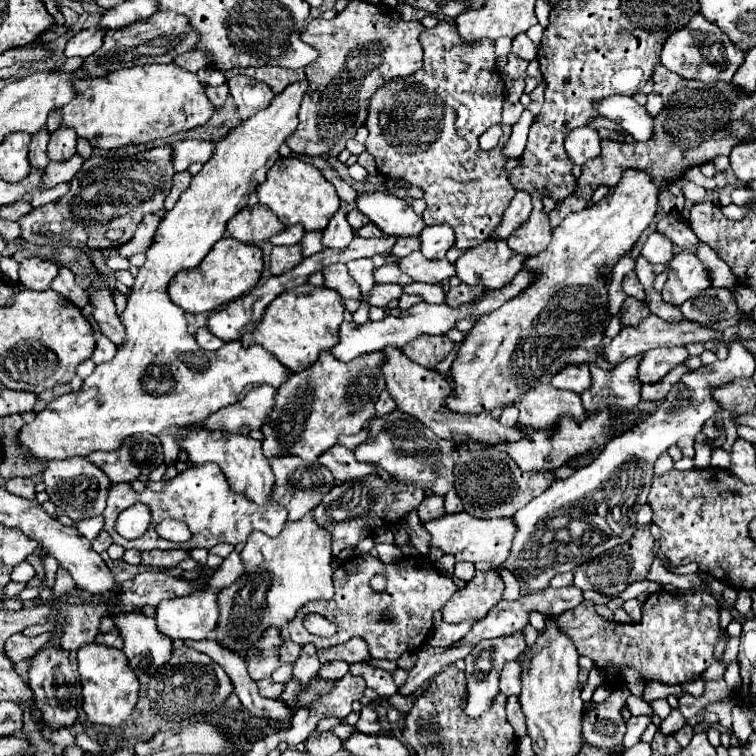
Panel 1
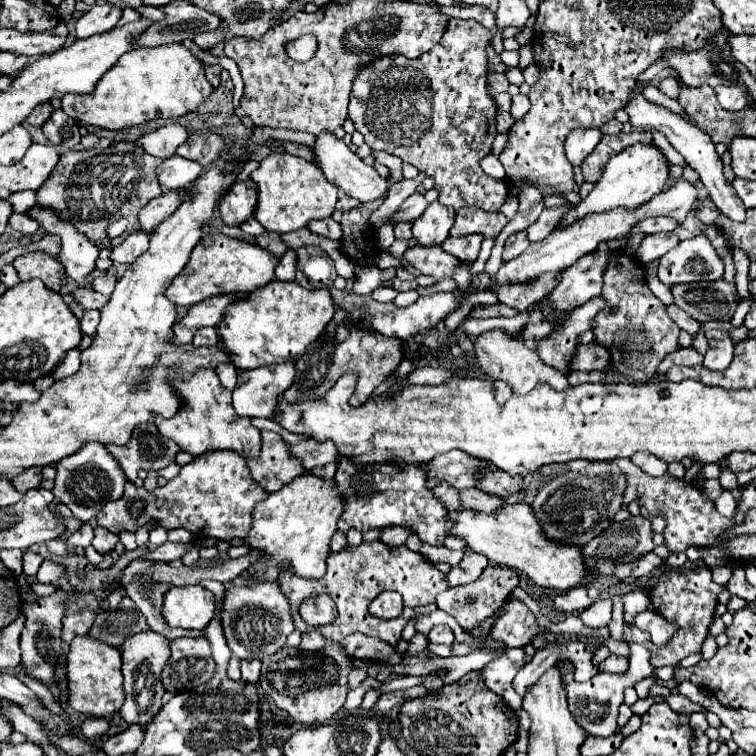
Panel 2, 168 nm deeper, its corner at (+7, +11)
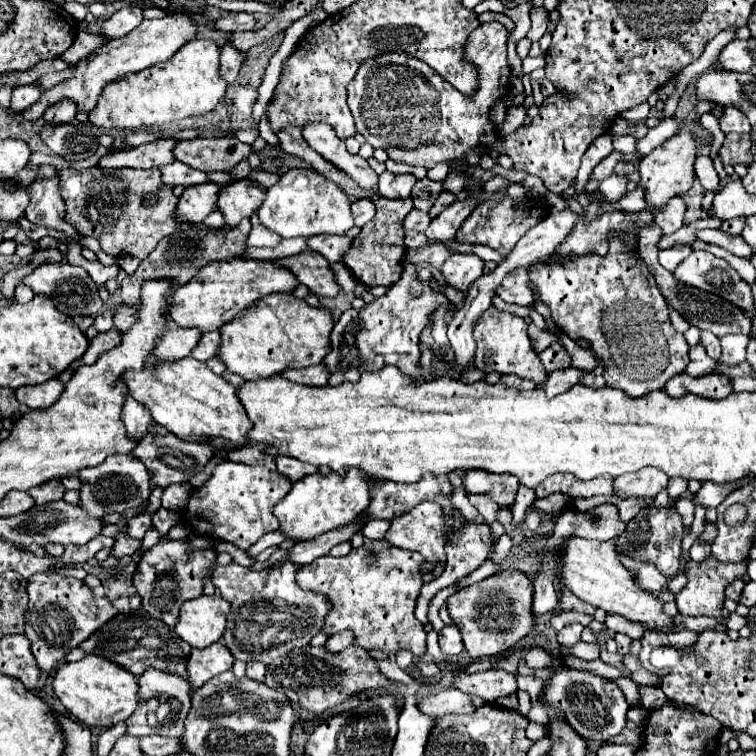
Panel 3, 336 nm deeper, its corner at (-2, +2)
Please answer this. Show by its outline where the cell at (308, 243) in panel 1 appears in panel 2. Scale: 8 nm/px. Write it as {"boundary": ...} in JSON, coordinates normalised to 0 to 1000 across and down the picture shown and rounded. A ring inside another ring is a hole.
{"boundary":[[[386,328],[378,331],[378,336],[370,341],[370,349],[365,354],[365,368],[373,373],[386,373],[389,370],[389,360],[392,360],[392,336]]]}

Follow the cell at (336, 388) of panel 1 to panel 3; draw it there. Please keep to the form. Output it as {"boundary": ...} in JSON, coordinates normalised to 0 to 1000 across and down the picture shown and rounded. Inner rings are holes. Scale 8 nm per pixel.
{"boundary":[[[536,351],[533,364],[515,385],[483,403],[480,409],[459,409],[438,438],[438,467],[427,475],[435,488],[435,509],[464,501],[464,488],[475,493],[483,488],[504,488],[507,483],[525,483],[536,496],[546,499],[549,507],[560,504],[554,485],[554,440],[565,430],[567,414],[573,414],[591,393],[567,380],[567,374],[554,372],[546,351]]]}

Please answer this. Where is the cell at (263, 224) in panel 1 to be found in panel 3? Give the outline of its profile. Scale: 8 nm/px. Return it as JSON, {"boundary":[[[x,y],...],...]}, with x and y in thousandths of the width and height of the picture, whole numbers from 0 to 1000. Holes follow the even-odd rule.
{"boundary":[[[313,237],[290,255],[287,274],[298,287],[303,300],[319,295],[319,290],[329,290],[351,266],[351,247],[335,245],[329,237]]]}

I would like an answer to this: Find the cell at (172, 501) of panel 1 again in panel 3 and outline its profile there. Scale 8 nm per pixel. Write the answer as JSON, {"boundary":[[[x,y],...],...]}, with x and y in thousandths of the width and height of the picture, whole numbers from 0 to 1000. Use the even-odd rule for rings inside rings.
{"boundary":[[[298,607],[282,623],[282,628],[258,647],[245,668],[247,687],[266,687],[274,697],[253,697],[258,705],[290,716],[300,716],[313,721],[316,726],[327,726],[340,718],[356,702],[366,702],[369,689],[358,679],[361,668],[366,668],[385,647],[385,636],[353,618],[332,618],[324,612],[308,612]]]}

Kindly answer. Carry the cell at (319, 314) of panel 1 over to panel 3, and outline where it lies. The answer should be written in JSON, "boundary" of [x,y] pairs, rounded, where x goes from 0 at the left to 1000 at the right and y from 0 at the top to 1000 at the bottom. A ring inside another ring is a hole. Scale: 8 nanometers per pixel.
{"boundary":[[[388,388],[382,390],[356,390],[340,398],[340,403],[332,403],[312,418],[303,430],[295,430],[292,438],[292,462],[287,472],[300,483],[300,491],[319,496],[324,504],[340,504],[358,496],[366,496],[369,491],[385,485],[398,488],[409,483],[419,483],[430,475],[430,470],[438,464],[438,435],[440,435],[440,414],[433,406],[411,406],[403,401],[403,396],[393,396]]]}

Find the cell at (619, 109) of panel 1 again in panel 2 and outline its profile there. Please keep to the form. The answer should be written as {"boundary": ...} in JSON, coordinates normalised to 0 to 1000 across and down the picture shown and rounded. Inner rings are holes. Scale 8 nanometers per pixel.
{"boundary":[[[849,124],[839,127],[831,140],[828,140],[828,148],[833,151],[833,164],[847,175],[849,169],[870,169],[873,175],[881,177],[881,183],[886,185],[886,190],[902,204],[902,209],[907,212],[910,220],[915,220],[929,243],[937,249],[937,257],[942,262],[942,267],[947,270],[947,275],[952,275],[952,280],[958,280],[960,288],[971,291],[971,294],[984,294],[987,291],[987,275],[981,266],[974,259],[971,249],[963,249],[963,238],[958,235],[955,230],[955,214],[944,198],[944,190],[939,185],[939,180],[926,172],[923,167],[915,167],[913,161],[907,161],[905,156],[899,156],[897,151],[886,148],[884,143],[876,143],[870,138],[860,138]]]}

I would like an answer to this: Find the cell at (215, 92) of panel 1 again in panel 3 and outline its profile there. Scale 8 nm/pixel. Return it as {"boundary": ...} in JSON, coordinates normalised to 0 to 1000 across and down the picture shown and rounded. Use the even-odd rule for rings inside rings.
{"boundary":[[[300,57],[292,67],[292,99],[300,110],[308,110],[308,104],[316,97],[316,89],[321,83],[324,70],[316,70],[306,57]]]}

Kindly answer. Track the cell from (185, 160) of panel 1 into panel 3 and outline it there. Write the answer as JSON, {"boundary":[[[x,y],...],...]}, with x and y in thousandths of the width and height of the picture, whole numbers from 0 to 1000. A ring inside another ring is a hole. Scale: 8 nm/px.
{"boundary":[[[210,184],[210,187],[202,187],[202,189],[192,189],[192,192],[184,192],[184,194],[163,194],[157,200],[147,200],[142,202],[139,208],[131,210],[131,218],[128,221],[179,221],[179,224],[213,224],[216,218],[224,218],[231,205],[229,205],[229,197],[234,194],[237,184]]]}

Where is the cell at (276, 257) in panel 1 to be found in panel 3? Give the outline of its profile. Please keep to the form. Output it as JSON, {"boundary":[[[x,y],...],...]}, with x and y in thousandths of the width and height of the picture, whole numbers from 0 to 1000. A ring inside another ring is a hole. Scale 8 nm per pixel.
{"boundary":[[[335,282],[335,287],[332,287],[332,308],[327,313],[327,324],[337,324],[337,327],[366,327],[369,319],[372,319],[372,313],[366,313],[366,308],[361,308],[361,306],[353,306],[345,298],[340,282]]]}

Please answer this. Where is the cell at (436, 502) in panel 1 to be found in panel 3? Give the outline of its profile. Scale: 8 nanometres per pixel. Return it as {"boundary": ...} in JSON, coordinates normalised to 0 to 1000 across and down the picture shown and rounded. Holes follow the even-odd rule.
{"boundary":[[[631,655],[628,657],[631,660],[631,673],[634,673],[634,679],[639,681],[639,687],[644,689],[644,692],[652,692],[655,687],[657,687],[657,665],[655,663],[649,663],[644,655]]]}

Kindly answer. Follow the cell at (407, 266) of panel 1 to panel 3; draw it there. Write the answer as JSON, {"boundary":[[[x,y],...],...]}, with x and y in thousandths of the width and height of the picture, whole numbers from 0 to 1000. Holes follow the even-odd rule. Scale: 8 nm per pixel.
{"boundary":[[[602,335],[586,348],[583,361],[586,361],[594,380],[602,380],[602,382],[618,388],[620,377],[631,366],[636,366],[639,345],[631,337],[607,337],[607,335]]]}

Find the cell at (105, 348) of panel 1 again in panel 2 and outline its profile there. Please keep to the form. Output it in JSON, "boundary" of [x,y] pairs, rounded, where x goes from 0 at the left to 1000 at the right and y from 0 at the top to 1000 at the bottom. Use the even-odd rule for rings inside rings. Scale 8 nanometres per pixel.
{"boundary":[[[114,410],[106,429],[108,429],[108,439],[116,442],[116,444],[124,444],[127,442],[127,431],[132,426],[132,413],[130,410]]]}

